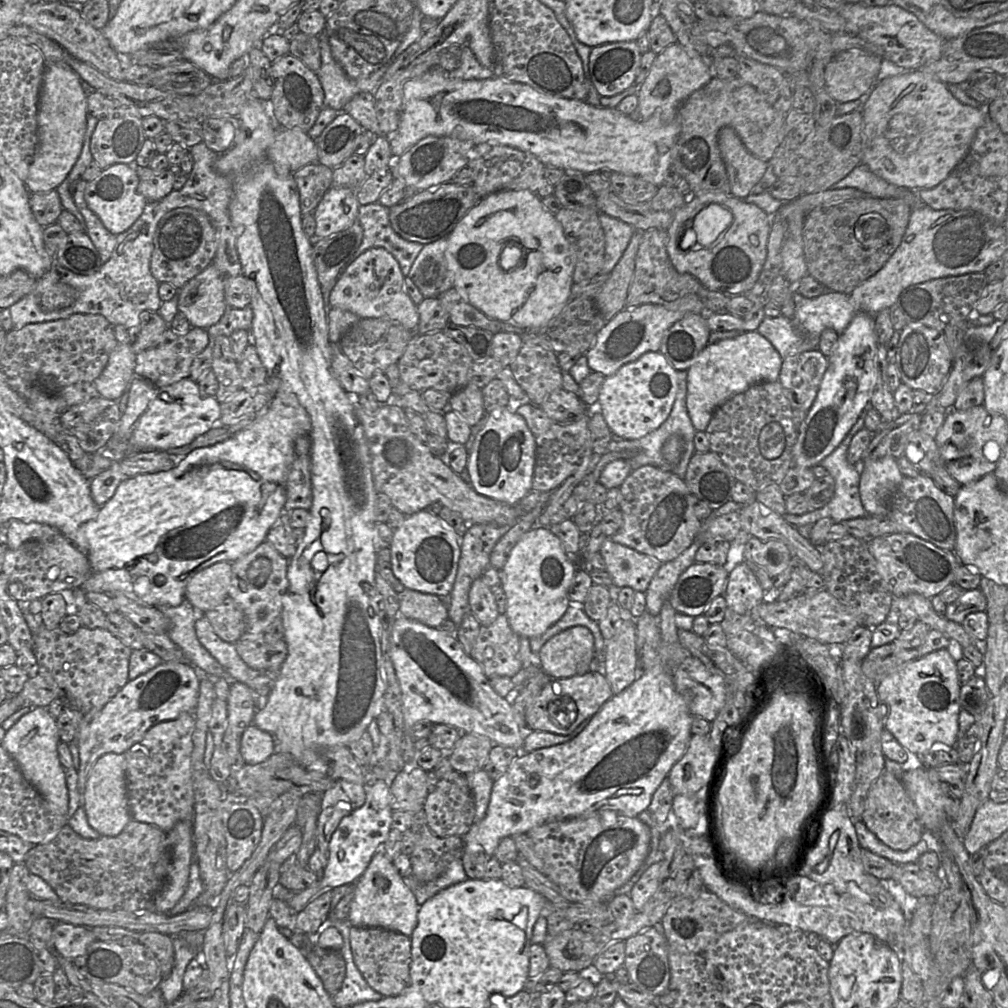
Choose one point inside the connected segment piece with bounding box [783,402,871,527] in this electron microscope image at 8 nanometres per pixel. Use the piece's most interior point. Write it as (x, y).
(846, 504)

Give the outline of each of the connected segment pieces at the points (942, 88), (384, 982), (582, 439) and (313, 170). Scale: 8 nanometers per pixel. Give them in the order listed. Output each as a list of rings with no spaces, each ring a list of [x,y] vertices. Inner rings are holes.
[[[903,70],[881,79],[873,88],[862,108],[863,114],[863,160],[877,176],[891,184],[910,190],[930,189],[942,182],[952,170],[964,159],[970,150],[977,130],[984,124],[986,107],[972,107],[961,103],[948,89],[948,85],[922,70]]]
[[[377,927],[350,928],[354,962],[367,983],[384,997],[396,996],[410,982],[411,939],[399,932]]]
[[[532,403],[521,405],[517,414],[525,419],[536,442],[536,463],[531,491],[555,491],[594,453],[589,432],[590,413],[585,413],[579,420],[568,425],[556,423],[540,406]]]
[[[319,163],[301,167],[292,174],[298,192],[302,216],[313,213],[332,185],[333,169]]]

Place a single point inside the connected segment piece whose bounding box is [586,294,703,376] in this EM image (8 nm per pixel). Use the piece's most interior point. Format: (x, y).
(633, 331)

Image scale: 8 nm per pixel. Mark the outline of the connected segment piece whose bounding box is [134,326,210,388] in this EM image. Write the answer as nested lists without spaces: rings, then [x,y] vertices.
[[[168,326],[159,345],[136,355],[134,374],[150,381],[157,388],[166,387],[184,378],[189,378],[193,361],[209,343],[210,338],[206,329],[191,327],[187,334],[178,335]]]

